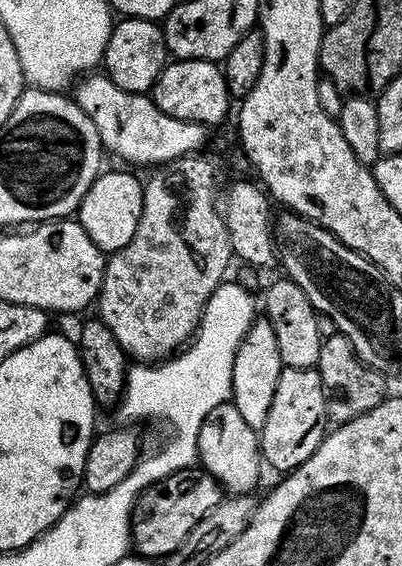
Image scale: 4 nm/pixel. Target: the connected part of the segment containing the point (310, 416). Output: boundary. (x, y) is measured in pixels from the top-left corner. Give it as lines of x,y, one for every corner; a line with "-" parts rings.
283,367
276,382
276,394
272,394
272,406
268,406
268,422
260,430
263,461
278,474
292,472
312,458
327,431
326,388
317,368

